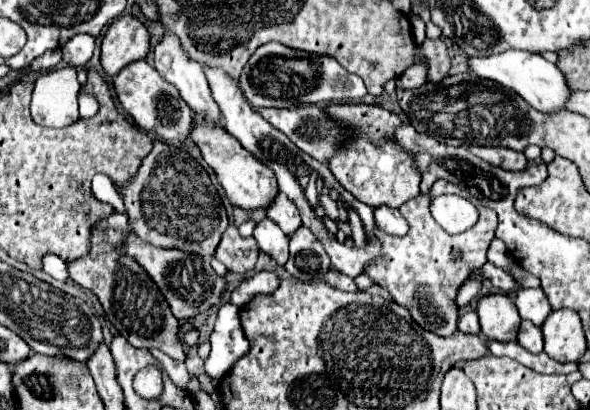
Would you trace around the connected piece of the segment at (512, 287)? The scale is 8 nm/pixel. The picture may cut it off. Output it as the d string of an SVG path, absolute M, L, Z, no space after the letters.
M484 264L484 276L492 280L492 286L494 286L494 288L502 290L502 292L508 294L508 296L516 296L518 290L520 290L520 284L514 280L512 274L508 274L506 270L496 268L496 266L492 266L492 264Z

